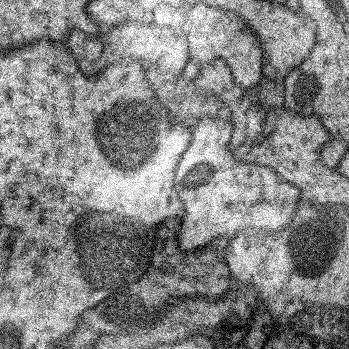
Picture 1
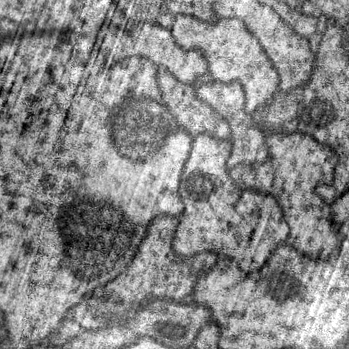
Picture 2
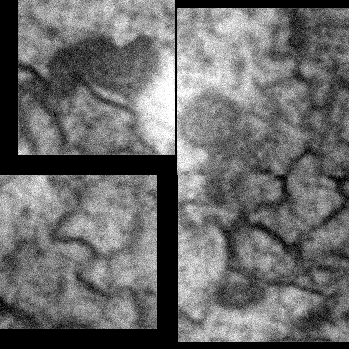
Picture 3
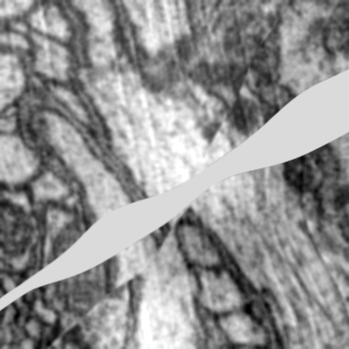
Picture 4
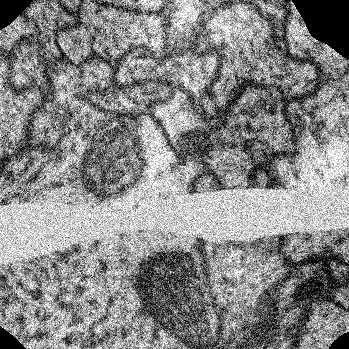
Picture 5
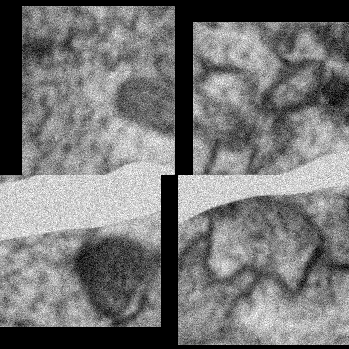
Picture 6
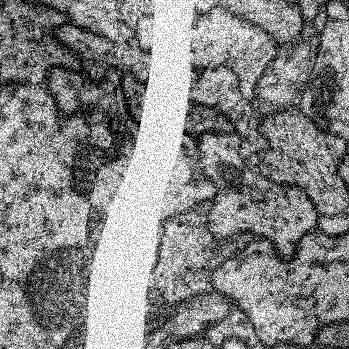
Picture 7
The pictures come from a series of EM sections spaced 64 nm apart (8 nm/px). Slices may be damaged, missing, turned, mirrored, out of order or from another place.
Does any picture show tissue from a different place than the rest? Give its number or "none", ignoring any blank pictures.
4

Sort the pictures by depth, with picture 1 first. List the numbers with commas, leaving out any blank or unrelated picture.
1, 2, 5, 6, 7, 3

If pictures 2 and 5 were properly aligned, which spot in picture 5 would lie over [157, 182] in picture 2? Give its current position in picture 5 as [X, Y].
[163, 165]

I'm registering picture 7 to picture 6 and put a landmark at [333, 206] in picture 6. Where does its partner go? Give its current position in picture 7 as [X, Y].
[326, 172]

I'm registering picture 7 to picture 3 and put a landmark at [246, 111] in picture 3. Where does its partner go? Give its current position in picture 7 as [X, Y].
[81, 148]

